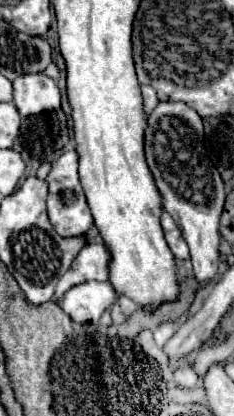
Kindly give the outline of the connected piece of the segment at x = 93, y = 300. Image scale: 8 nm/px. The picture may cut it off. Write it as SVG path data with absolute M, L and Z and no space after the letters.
M87 281L73 285L63 299L59 301L61 309L77 323L95 323L103 315L103 311L113 305L117 299L117 291L109 281Z

